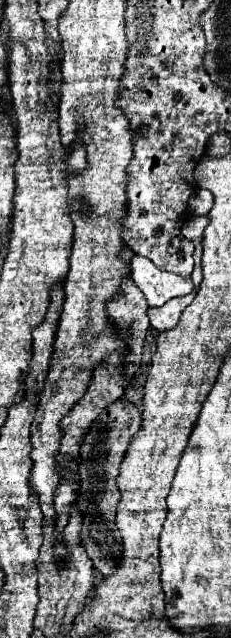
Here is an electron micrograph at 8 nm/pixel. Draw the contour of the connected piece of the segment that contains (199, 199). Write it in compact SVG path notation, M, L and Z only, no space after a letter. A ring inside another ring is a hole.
M198 189L194 193L194 197L190 197L190 211L194 215L206 215L210 209L212 209L212 193L210 191L204 191L204 189Z

